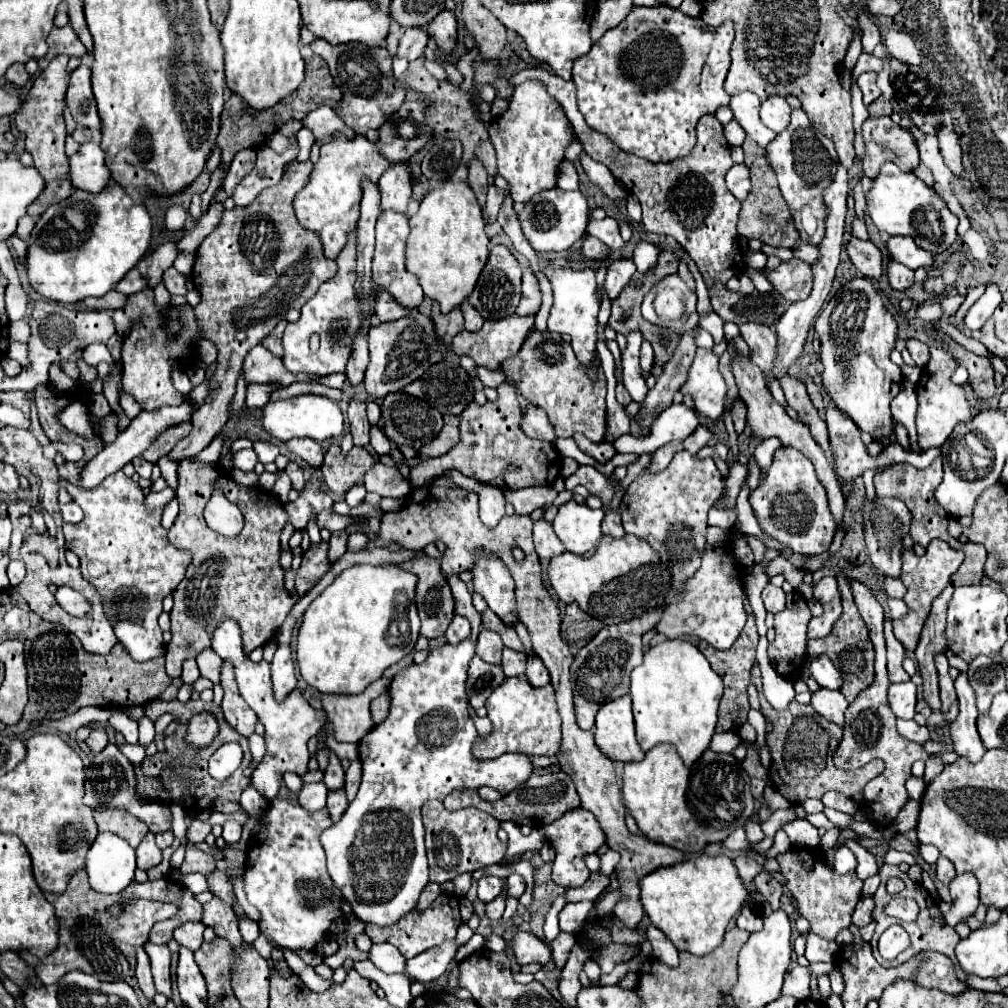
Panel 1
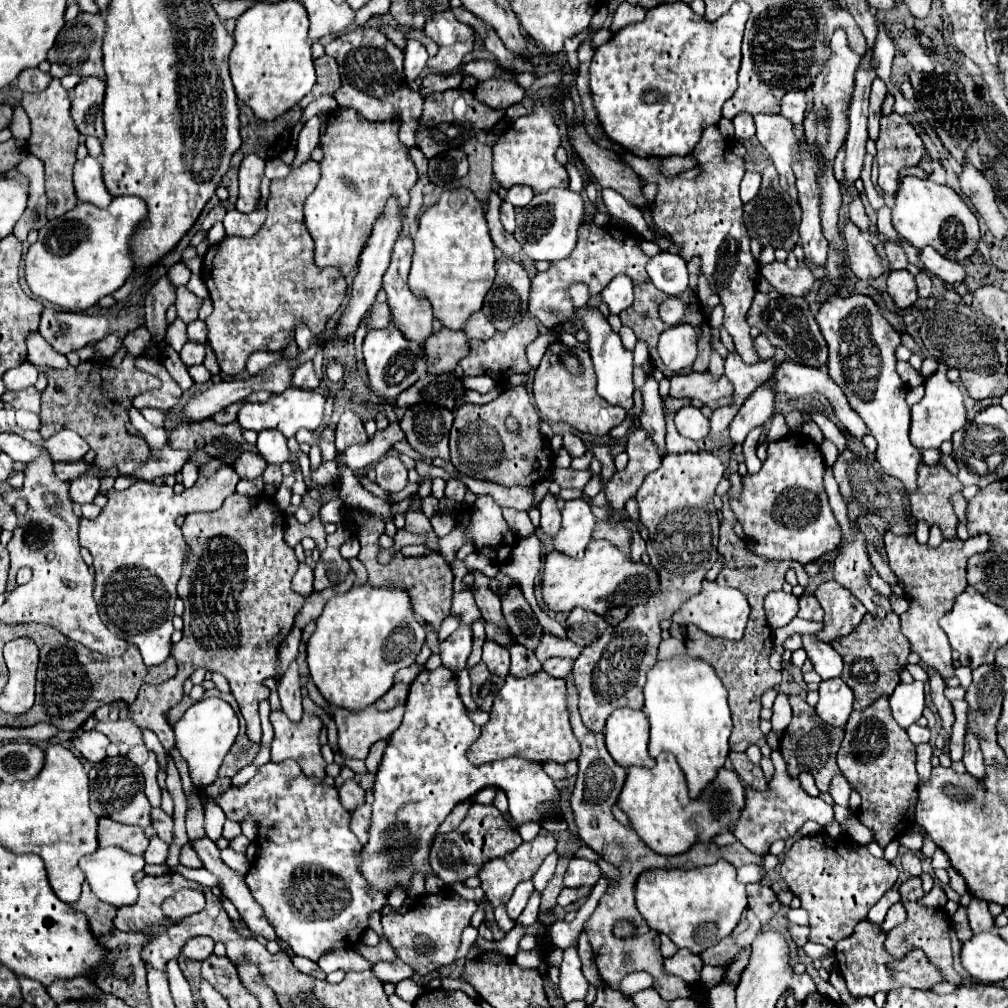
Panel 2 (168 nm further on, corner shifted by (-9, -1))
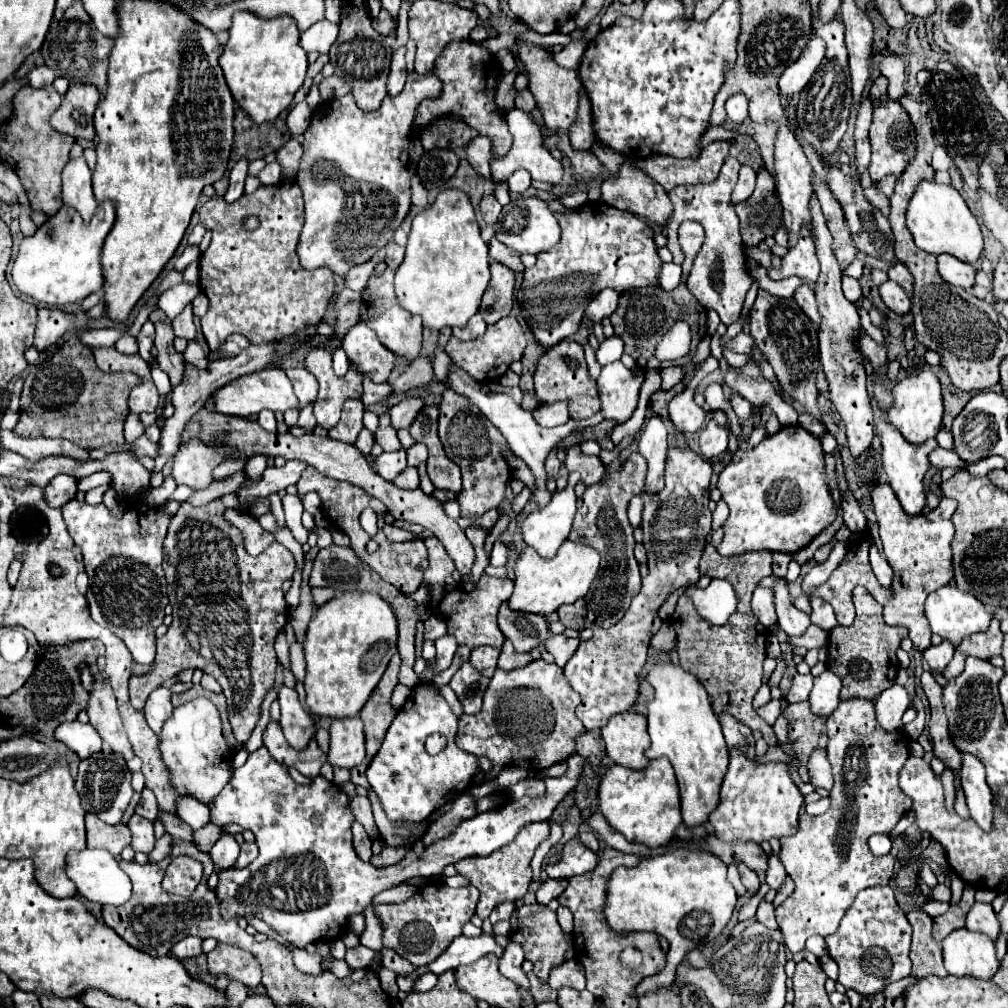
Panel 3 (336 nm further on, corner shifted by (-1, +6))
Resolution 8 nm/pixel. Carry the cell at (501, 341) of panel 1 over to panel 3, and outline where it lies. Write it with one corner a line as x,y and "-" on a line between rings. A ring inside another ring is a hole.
504,317
500,319
498,323
494,325
488,325
486,333
480,337
480,339
474,339
474,341
460,341
456,337
452,337
444,351
450,355
450,359
466,369
476,381
496,381
500,379
512,361
520,361
522,359
522,353
524,353
524,347
526,347
526,337
518,325
518,321
514,317

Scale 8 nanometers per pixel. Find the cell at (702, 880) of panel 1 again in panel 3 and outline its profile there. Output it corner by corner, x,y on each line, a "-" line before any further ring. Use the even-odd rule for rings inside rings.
674,849
666,855
642,859
636,867
614,869
608,881
604,915
616,933
652,931
666,937
670,943
668,963
662,975
644,979
638,987
638,997
658,985
670,985
676,977
676,967
692,947
716,939
732,917
736,905
736,889
726,881
726,865
708,851

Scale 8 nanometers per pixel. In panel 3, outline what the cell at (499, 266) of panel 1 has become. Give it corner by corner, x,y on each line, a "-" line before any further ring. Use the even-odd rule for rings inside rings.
490,263
490,285
484,291
480,315
486,323
496,323
510,315
514,305
514,273
502,263

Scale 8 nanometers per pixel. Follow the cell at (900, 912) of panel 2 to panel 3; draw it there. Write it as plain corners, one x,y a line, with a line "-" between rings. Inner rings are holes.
929,901
922,907
923,910
932,918
943,915
950,908
950,903
940,901

